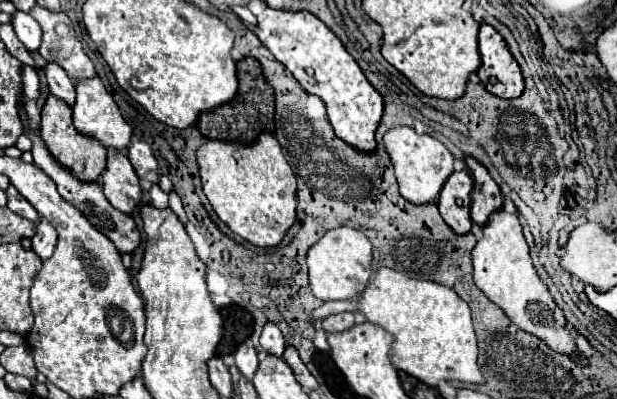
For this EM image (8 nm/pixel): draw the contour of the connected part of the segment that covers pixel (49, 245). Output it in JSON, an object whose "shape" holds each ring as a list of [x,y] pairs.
{"shape":[[[41,219],[41,223],[37,225],[37,235],[31,239],[31,249],[35,251],[35,255],[39,255],[41,261],[47,261],[53,255],[57,243],[57,231],[53,229],[51,223],[47,223],[47,219]]]}

